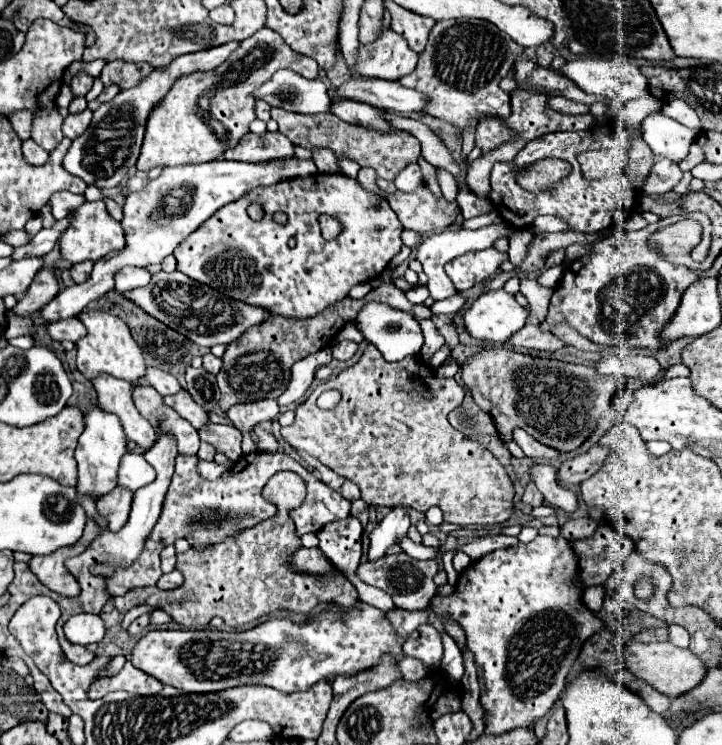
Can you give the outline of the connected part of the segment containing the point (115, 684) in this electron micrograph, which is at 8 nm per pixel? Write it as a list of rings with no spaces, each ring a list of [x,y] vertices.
[[[126,661],[126,665],[122,667],[122,671],[114,677],[106,677],[106,679],[98,679],[90,685],[90,697],[104,697],[110,691],[128,691],[128,693],[136,693],[136,695],[154,695],[158,691],[162,691],[162,683],[136,669],[130,661]]]

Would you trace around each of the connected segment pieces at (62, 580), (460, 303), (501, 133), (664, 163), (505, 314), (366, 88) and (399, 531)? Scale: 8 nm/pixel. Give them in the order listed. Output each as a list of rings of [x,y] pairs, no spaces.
[[[88,519],[84,535],[80,537],[78,543],[70,545],[70,547],[62,547],[46,557],[32,557],[30,561],[30,569],[34,571],[34,575],[54,593],[64,595],[64,597],[76,597],[80,593],[78,581],[68,573],[64,561],[70,557],[80,555],[82,551],[86,551],[86,547],[100,535],[100,527]]]
[[[454,293],[452,297],[448,297],[448,299],[444,299],[444,301],[436,301],[430,309],[432,309],[436,315],[440,315],[440,313],[458,313],[458,311],[464,307],[464,303],[466,303],[466,297],[460,295],[460,293]]]
[[[484,119],[476,127],[476,145],[482,149],[482,153],[498,147],[508,137],[510,137],[510,129],[500,119]]]
[[[658,159],[642,187],[642,193],[646,195],[664,195],[674,189],[674,185],[682,179],[682,171],[676,163],[670,163],[668,159]]]
[[[490,291],[480,295],[464,315],[468,333],[480,341],[506,343],[518,333],[528,319],[528,309],[520,307],[514,295],[506,291]]]
[[[350,79],[338,89],[338,95],[346,99],[358,99],[378,109],[396,113],[422,113],[424,107],[428,105],[428,99],[422,93],[408,89],[398,81],[388,83],[380,79],[364,79],[364,81]]]
[[[394,507],[378,523],[378,527],[372,531],[368,559],[370,561],[380,559],[386,553],[386,549],[396,543],[396,539],[400,539],[400,537],[404,537],[408,533],[408,527],[410,527],[410,517],[408,517],[406,509],[404,507]]]

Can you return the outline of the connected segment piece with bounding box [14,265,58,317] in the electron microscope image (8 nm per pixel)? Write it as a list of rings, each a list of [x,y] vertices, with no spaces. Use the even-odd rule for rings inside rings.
[[[42,267],[32,285],[28,287],[26,295],[16,303],[14,311],[20,317],[28,317],[32,311],[40,311],[46,303],[50,303],[58,293],[58,279],[56,279],[56,267]]]

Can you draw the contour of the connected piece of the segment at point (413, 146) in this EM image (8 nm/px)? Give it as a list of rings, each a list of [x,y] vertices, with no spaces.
[[[278,107],[272,109],[272,119],[278,123],[278,131],[286,135],[294,145],[300,145],[306,149],[314,149],[314,147],[332,149],[336,157],[346,157],[350,161],[356,161],[360,167],[372,167],[386,181],[394,181],[394,177],[402,171],[404,165],[420,157],[420,141],[406,131],[392,131],[390,135],[382,131],[372,131],[362,125],[346,123],[332,113],[300,115],[300,113],[282,111]]]

